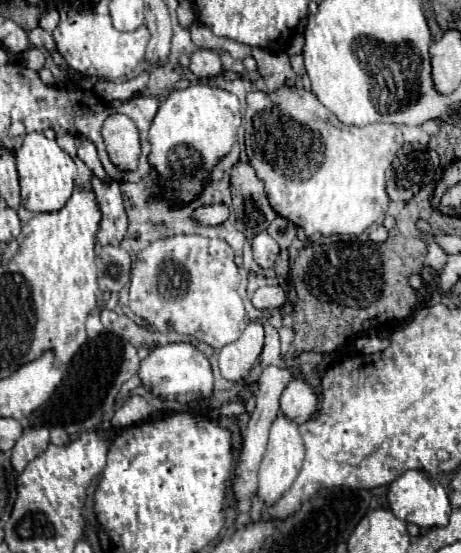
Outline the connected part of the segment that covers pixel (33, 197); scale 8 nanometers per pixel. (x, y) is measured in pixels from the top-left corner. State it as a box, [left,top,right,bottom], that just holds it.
[16,133,76,213]

